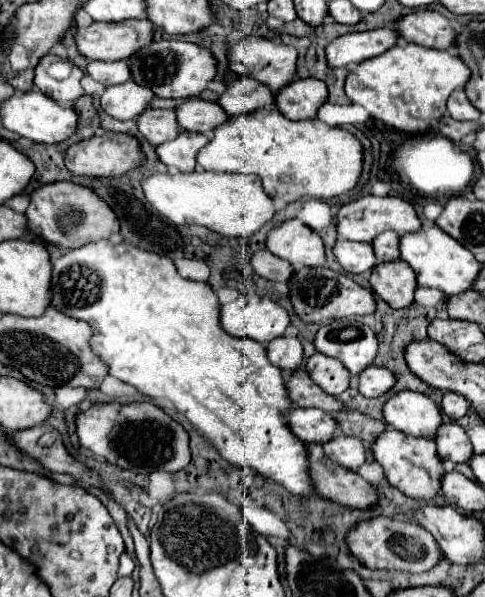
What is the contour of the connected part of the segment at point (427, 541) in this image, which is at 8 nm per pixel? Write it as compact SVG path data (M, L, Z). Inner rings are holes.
M374 517L368 521L360 521L346 533L346 545L350 553L370 569L396 569L404 573L424 573L432 569L444 555L434 541L434 537L418 527L412 519L392 519L392 517Z

